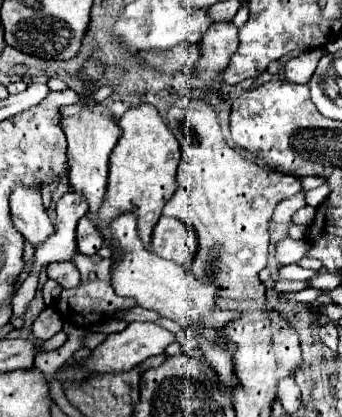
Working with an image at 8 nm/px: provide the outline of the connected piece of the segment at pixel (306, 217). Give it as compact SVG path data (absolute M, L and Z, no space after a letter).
M304 206L304 208L300 208L300 210L292 216L292 222L294 222L294 224L310 224L310 222L314 220L314 214L316 214L316 210L314 210L312 206Z

